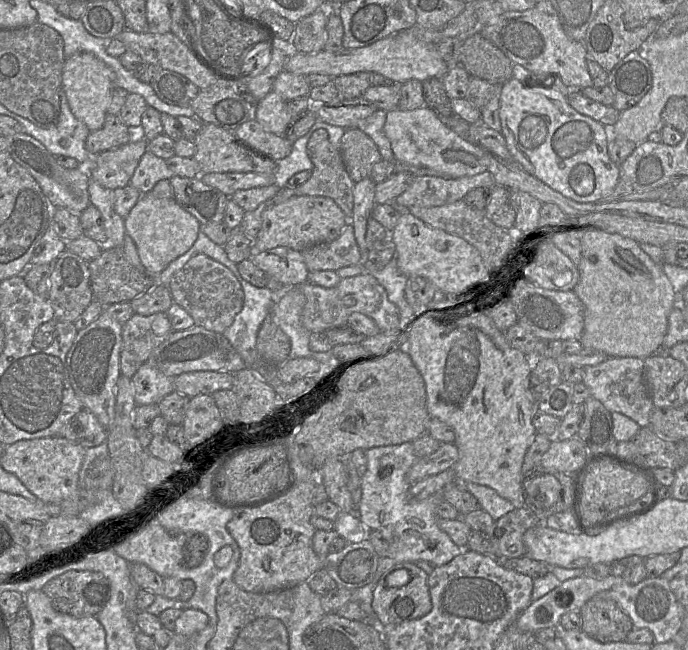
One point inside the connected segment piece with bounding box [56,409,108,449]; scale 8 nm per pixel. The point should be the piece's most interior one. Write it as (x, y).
(84, 429)

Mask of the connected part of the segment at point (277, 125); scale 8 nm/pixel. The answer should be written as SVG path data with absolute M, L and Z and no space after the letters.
M274 91L269 92L259 101L254 119L266 130L277 135L285 135L292 120L288 112L288 101Z

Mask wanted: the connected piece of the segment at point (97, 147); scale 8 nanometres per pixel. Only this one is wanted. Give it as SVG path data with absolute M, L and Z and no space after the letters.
M107 114L103 126L90 131L86 140L86 150L90 156L111 150L129 143L133 139L133 132L119 116Z

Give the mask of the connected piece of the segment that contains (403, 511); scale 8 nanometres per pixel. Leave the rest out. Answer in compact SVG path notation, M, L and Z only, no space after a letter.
M412 442L399 445L373 447L366 450L368 469L362 476L362 496L358 505L359 519L372 530L379 530L391 536L389 554L379 558L374 578L367 585L351 590L351 600L357 602L365 614L365 621L379 626L379 620L373 610L373 592L382 574L393 565L401 562L415 563L420 560L440 567L465 552L457 546L448 534L438 527L437 508L445 501L441 493L432 495L422 501L410 496L411 484L407 480L409 469L418 461Z

